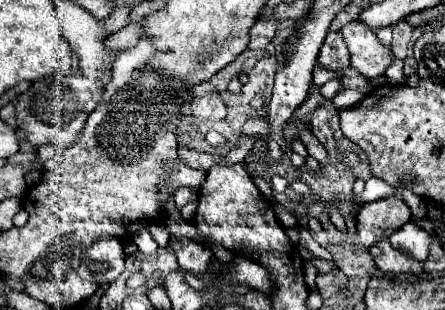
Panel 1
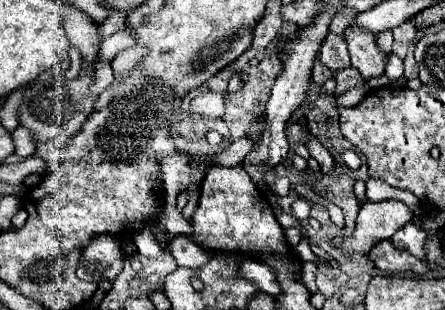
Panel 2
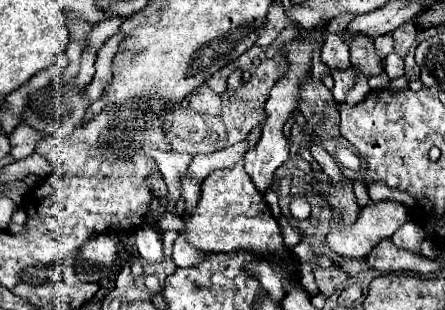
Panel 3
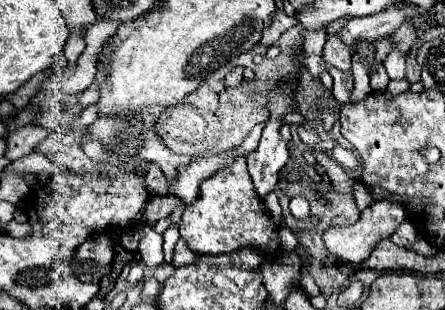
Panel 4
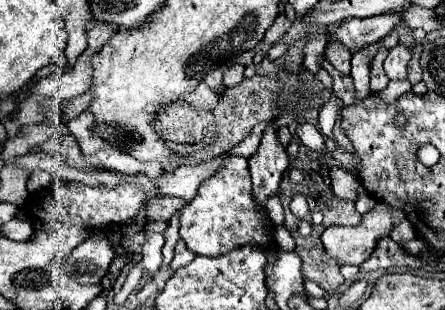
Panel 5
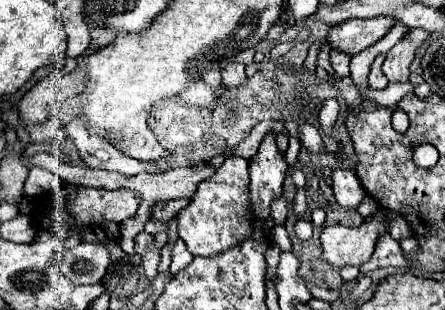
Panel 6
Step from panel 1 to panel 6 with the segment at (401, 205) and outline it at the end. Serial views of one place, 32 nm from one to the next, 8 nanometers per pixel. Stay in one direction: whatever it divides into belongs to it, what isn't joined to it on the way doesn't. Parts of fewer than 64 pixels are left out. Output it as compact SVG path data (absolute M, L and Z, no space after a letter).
M380 208L376 214L364 218L362 226L326 226L320 234L324 246L324 258L334 266L360 266L370 260L374 244L380 234L388 232L390 212Z

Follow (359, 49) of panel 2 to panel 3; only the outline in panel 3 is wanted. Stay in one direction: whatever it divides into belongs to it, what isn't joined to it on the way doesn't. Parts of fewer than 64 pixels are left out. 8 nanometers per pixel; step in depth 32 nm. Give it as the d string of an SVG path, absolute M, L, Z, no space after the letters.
M352 34L350 38L352 40L348 40L348 46L350 46L352 66L360 68L360 72L368 78L380 74L384 68L384 60L378 56L374 48L374 40L366 34Z

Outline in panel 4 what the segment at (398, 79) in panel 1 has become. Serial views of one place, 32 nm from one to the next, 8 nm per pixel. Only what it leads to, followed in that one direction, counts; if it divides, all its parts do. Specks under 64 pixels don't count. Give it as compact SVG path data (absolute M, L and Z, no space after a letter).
M398 50L390 52L388 58L384 60L384 68L386 68L386 72L392 80L394 78L404 78L404 66L406 66L406 56Z

